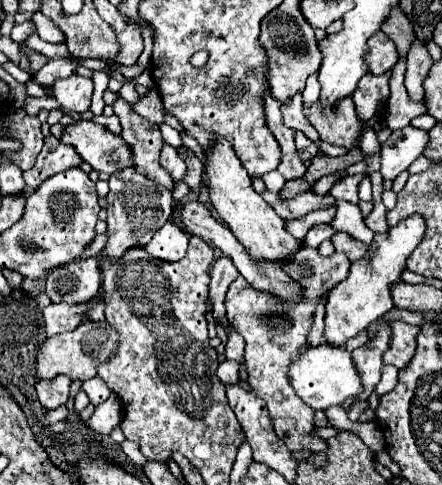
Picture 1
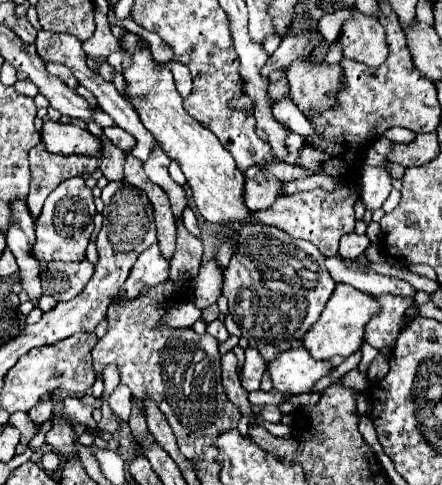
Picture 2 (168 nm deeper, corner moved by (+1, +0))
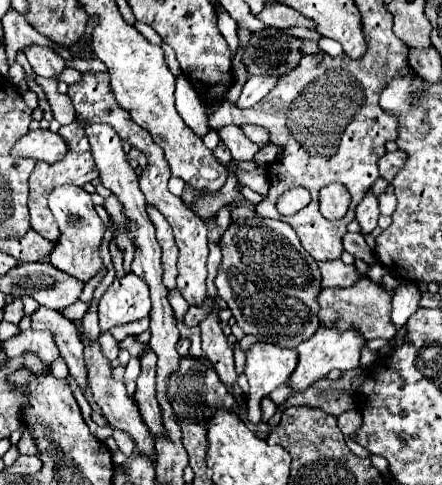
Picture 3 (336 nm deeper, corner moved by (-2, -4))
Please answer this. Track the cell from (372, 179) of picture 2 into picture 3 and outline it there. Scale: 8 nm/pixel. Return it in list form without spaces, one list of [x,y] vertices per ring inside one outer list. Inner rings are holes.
[[[368,194],[356,208],[356,222],[360,224],[360,234],[372,234],[378,220],[378,198]]]

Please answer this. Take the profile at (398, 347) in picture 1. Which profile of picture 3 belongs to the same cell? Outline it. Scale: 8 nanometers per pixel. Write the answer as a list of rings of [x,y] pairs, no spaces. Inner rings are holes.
[[[360,276],[356,284],[348,288],[322,288],[318,296],[320,304],[320,326],[336,326],[336,330],[358,330],[366,340],[384,338],[392,340],[396,336],[396,328],[390,320],[392,296],[382,286],[374,284],[368,276]]]

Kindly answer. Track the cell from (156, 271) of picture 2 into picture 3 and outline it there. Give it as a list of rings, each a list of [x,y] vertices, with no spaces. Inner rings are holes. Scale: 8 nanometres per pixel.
[[[132,272],[106,290],[98,302],[100,334],[108,332],[112,326],[120,326],[132,320],[146,318],[150,312],[150,292],[142,278]]]

